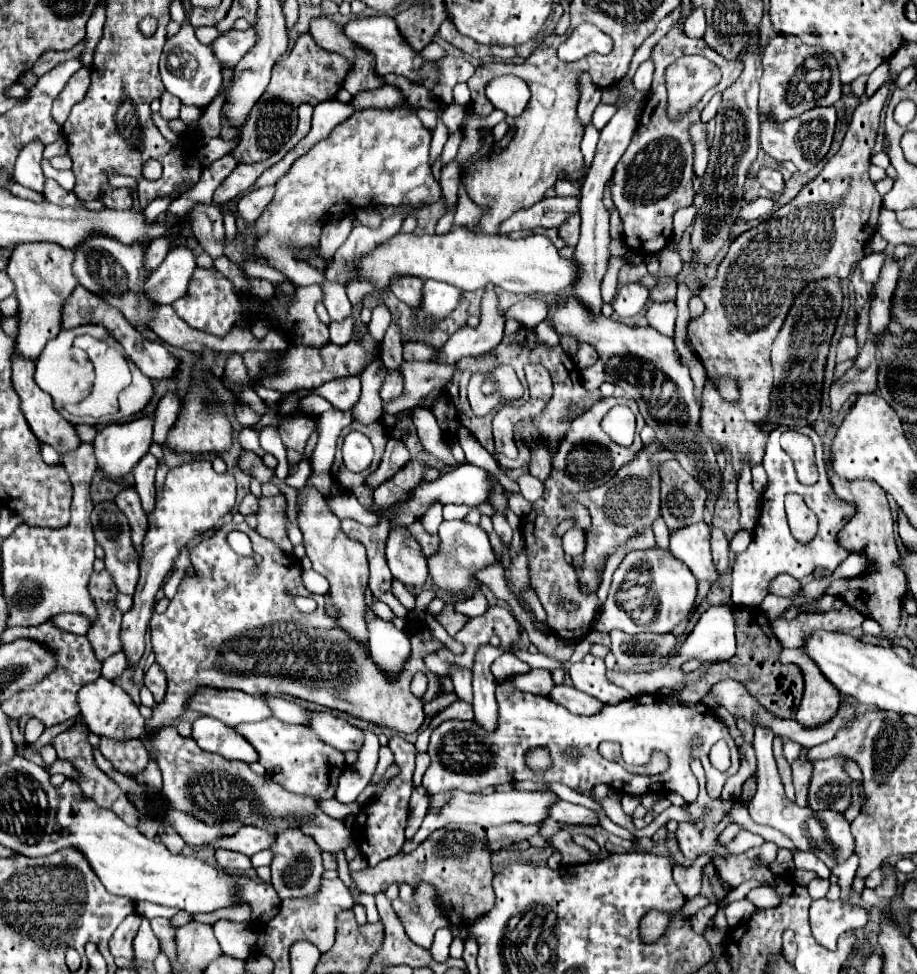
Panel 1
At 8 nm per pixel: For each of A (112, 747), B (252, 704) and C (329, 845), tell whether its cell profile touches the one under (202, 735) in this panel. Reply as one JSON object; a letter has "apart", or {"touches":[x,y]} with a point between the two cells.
{"A":"apart","B":{"touches":[218,720]},"C":{"touches":[217,753]}}

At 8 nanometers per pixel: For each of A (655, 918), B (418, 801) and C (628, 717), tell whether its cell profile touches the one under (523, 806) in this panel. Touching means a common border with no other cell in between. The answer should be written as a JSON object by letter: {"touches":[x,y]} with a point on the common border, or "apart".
{"A":"apart","B":{"touches":[418,828]},"C":{"touches":[463,790]}}

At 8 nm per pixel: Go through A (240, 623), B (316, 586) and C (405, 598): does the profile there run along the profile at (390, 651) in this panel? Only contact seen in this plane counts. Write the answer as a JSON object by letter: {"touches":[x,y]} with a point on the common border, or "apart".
{"A":{"touches":[382,668]},"B":"apart","C":"apart"}

